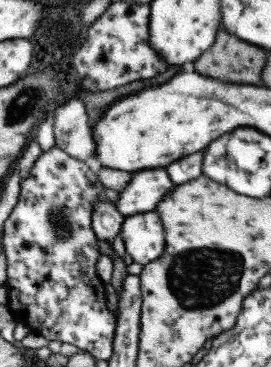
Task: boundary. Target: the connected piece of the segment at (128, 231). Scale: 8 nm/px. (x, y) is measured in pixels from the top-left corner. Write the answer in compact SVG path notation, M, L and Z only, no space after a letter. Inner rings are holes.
M156 211L123 217L119 230L125 252L133 262L142 264L156 260L164 248L164 229Z

